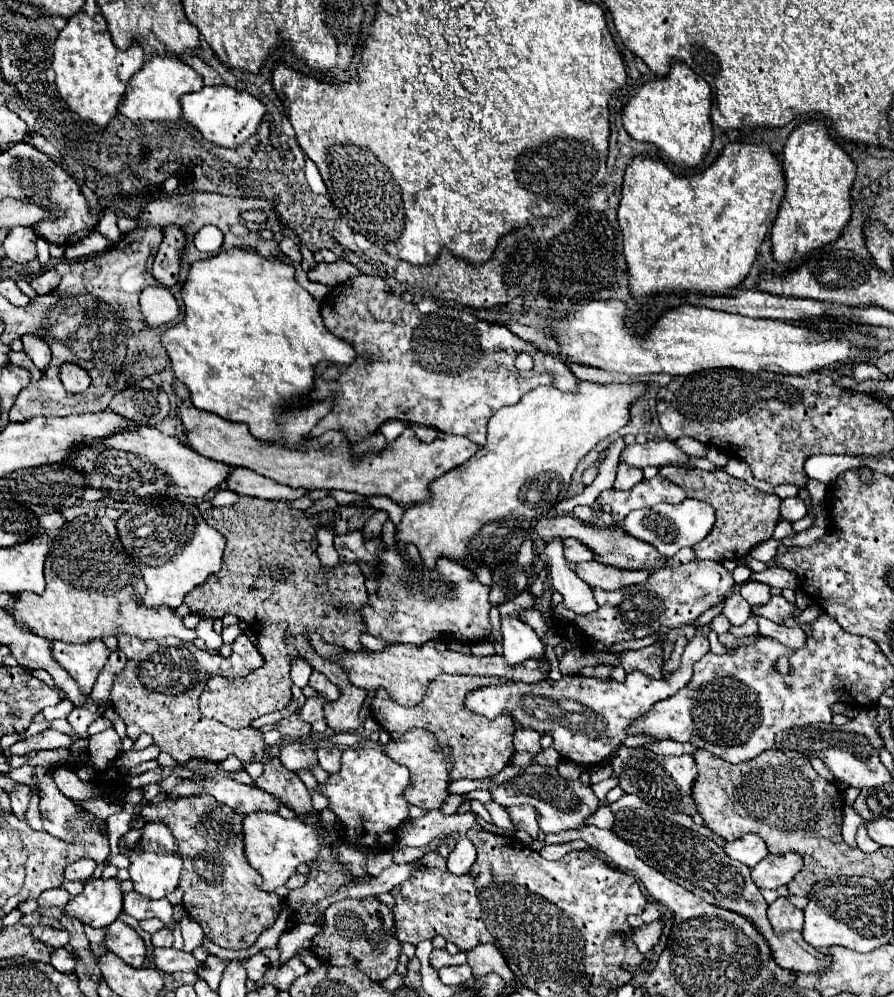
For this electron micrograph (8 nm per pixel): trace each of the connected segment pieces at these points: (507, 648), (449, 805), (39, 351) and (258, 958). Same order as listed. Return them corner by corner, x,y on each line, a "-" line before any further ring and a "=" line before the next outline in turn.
517,617
501,619
503,633
503,657
509,665
519,665
533,657
539,667
545,665
545,647
535,631
=
449,795
449,799
445,801
445,805
441,807
441,813
443,815
453,815
463,803
467,803
467,801
471,801
467,795
=
25,335
21,341
23,341
23,351
31,357
35,367
45,371
51,361
51,351
49,351
47,343
43,343
43,339
33,337
33,335
=
257,953
257,955
249,957
249,959
245,959
243,965
245,965
245,969
247,969
247,977
249,977
251,981
259,981
259,979
263,977
263,973
271,967
269,959
267,959
265,955
261,955
261,953

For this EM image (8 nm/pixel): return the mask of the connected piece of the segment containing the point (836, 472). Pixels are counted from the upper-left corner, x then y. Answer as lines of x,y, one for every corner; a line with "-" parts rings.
813,455
805,463
805,473
811,479
817,479
817,481
831,485
843,471
865,466
865,460
861,456

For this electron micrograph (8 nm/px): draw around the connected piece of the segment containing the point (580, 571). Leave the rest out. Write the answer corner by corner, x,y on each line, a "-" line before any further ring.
597,561
575,565
575,573
585,583
589,583
589,587
601,587
605,591
645,583
651,575
649,569
617,569
617,567
597,563

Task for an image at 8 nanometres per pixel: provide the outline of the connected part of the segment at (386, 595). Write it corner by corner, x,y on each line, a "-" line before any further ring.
353,531
349,535
335,537
335,549
339,553
339,561
357,561
363,559
367,563
381,563
381,573
377,579
379,591
369,595
369,605
363,609
363,617
367,632
383,641
411,643
423,645
425,641
461,641
461,643
479,643
489,639
491,623
489,623
489,591
491,587
481,585
475,575
451,563
449,559
441,559
435,571
427,571
419,567
419,555
413,545
407,547
407,553
399,553
395,547
383,547
381,539
363,541
361,531

